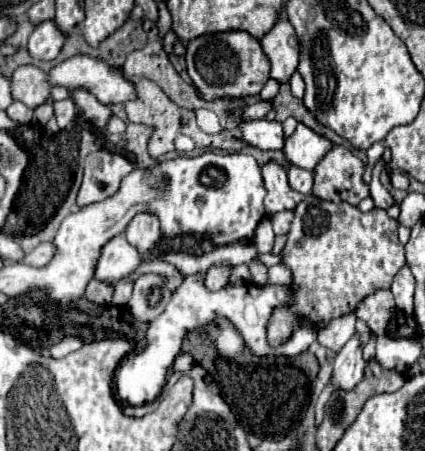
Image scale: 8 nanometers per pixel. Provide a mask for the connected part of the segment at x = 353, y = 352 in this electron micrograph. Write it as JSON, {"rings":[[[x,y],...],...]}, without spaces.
{"rings":[[[359,331],[345,343],[345,347],[337,353],[333,365],[333,383],[337,389],[353,389],[363,375],[363,345]]]}

